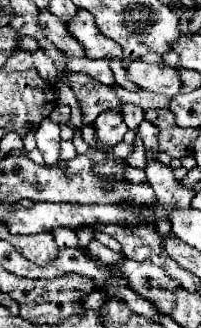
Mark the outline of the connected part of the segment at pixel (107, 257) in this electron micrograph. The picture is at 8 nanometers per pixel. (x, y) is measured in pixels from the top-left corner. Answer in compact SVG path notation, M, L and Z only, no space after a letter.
M95 239L90 242L88 249L93 256L101 260L104 264L114 264L125 257L123 253L114 252Z

